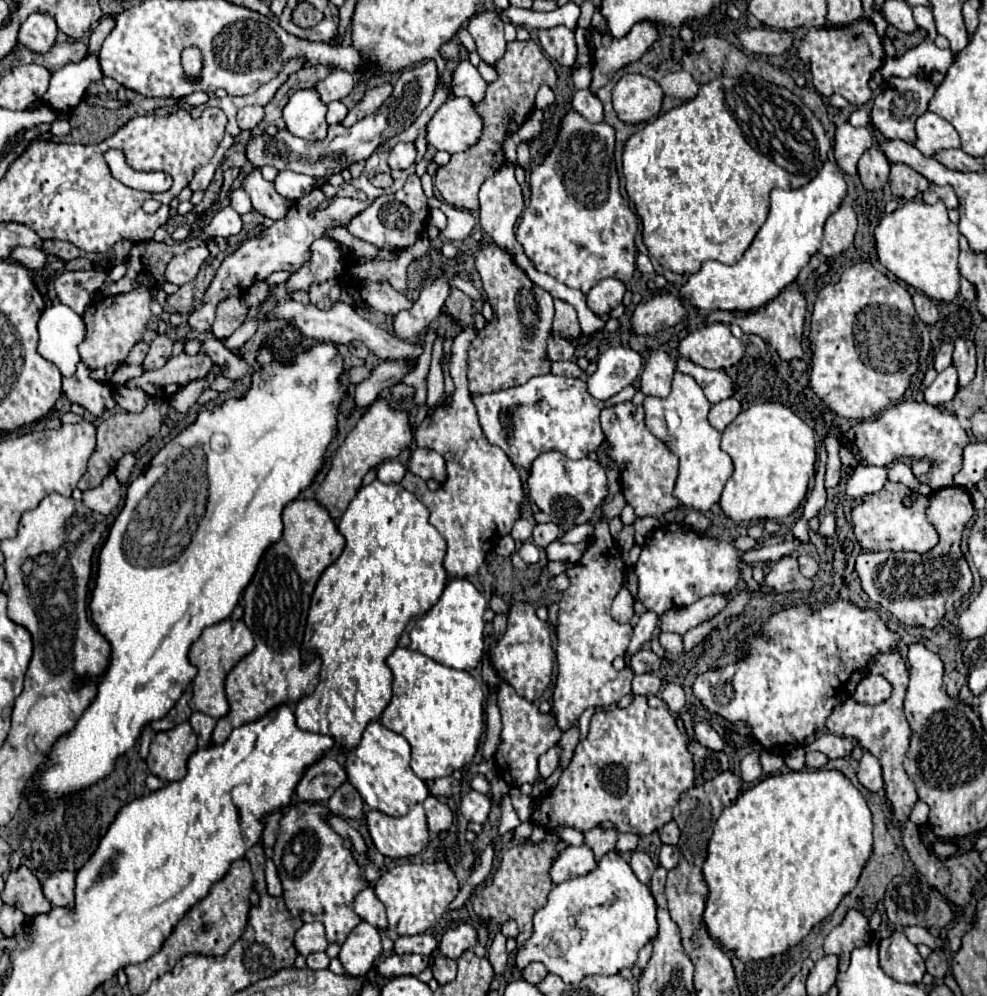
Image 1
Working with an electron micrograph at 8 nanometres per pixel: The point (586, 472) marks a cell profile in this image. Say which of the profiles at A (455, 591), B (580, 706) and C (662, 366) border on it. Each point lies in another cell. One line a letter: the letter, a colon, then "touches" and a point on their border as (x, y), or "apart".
A: apart
B: touches (595, 513)
C: apart

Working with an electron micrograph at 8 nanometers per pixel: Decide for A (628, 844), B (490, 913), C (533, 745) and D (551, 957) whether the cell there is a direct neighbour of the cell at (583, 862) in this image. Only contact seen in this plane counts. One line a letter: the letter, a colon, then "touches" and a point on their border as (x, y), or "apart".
A: apart
B: touches (551, 865)
C: apart
D: touches (577, 876)

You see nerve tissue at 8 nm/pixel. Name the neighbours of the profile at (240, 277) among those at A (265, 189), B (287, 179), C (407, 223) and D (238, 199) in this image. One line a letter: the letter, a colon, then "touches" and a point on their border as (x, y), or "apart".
A: touches (285, 215)
B: touches (303, 196)
C: touches (380, 196)
D: apart

